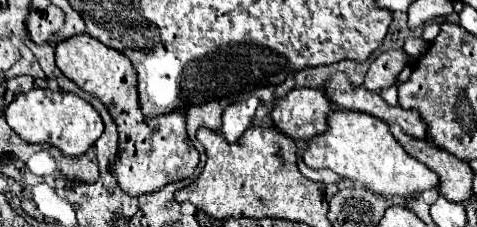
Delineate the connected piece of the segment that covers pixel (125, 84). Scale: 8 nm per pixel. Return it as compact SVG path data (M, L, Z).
M75 34L55 46L55 60L57 68L69 80L85 92L97 96L109 108L119 132L119 150L113 162L113 172L125 194L151 194L171 182L193 176L199 164L199 152L187 138L185 116L179 110L169 112L167 116L143 116L137 96L135 70L121 52L105 46L97 38L91 38L91 34Z

